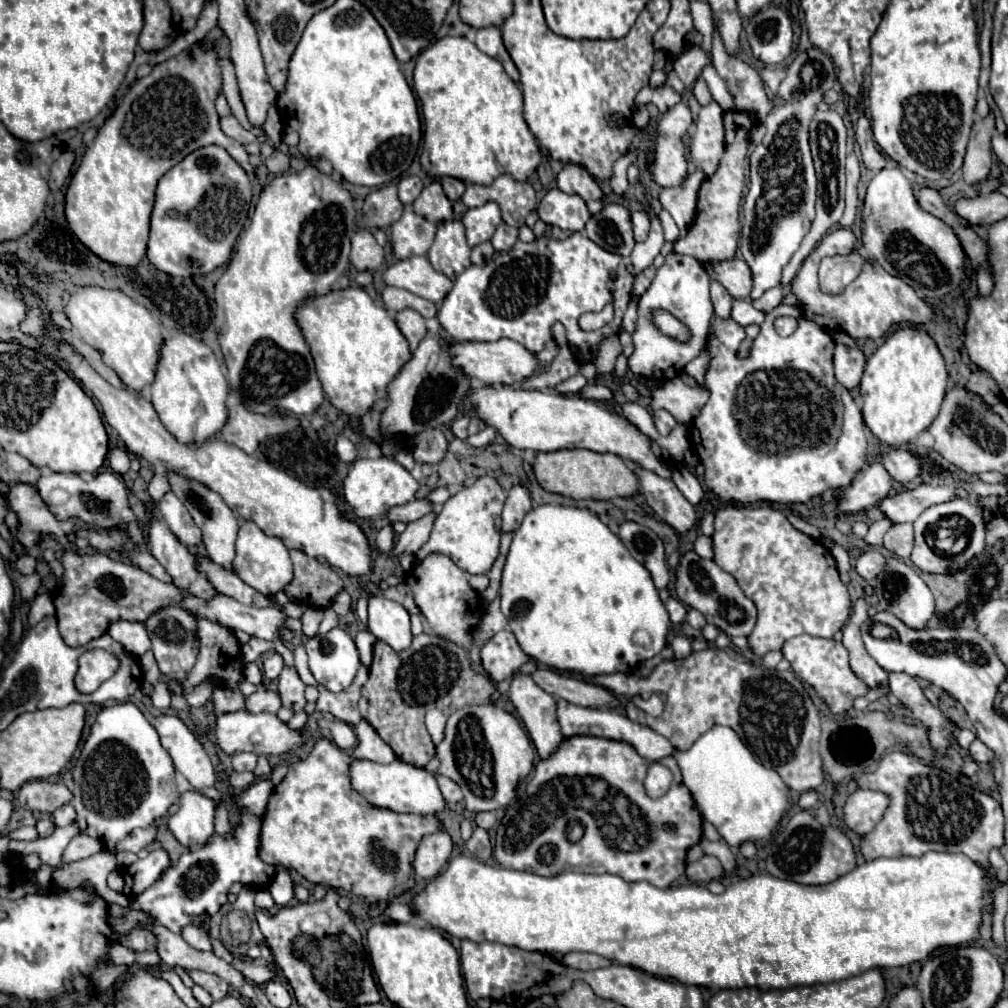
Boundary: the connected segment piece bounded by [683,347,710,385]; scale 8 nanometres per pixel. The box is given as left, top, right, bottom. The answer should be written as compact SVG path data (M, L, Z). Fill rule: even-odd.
M704 347L700 351L700 355L696 359L692 359L686 367L684 367L683 372L686 371L688 375L692 375L698 384L704 383L704 373L708 369L708 361L710 361L710 353L708 353L708 347Z

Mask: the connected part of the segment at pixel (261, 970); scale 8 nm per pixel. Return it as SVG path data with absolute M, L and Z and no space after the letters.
M236 957L230 965L236 971L240 971L248 981L252 981L256 985L262 985L262 983L266 983L266 981L270 981L274 977L274 973L268 967L258 967L250 959L246 959L246 957Z

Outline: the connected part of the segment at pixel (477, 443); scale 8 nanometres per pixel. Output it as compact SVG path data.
M487 426L481 432L469 436L468 443L474 447L481 448L491 444L495 439L496 431L494 428Z

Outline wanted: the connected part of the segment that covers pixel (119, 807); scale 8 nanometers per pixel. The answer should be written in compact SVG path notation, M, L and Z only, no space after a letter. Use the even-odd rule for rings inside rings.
M126 701L104 707L84 741L82 753L72 769L74 799L80 831L100 839L106 847L116 845L136 827L148 827L178 799L174 765L162 747L156 729L142 711Z

